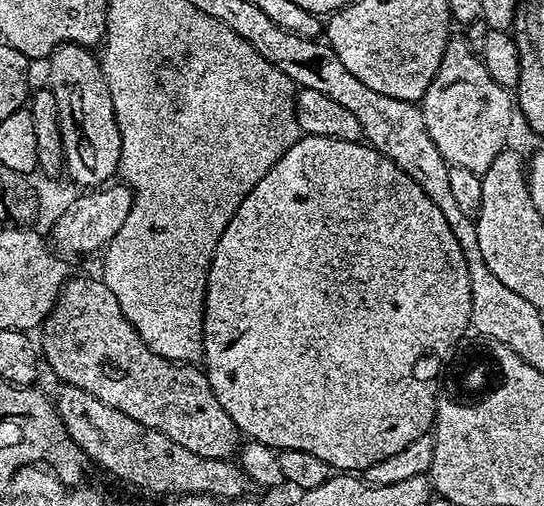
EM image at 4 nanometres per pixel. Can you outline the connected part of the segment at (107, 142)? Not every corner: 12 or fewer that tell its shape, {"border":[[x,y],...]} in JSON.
{"border":[[48,56],[65,174],[82,189],[118,175],[122,146],[99,56]]}

